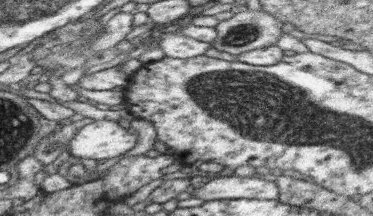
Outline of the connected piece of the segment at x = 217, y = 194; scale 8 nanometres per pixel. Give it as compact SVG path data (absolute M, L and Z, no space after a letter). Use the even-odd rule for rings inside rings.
M213 178L211 182L205 183L193 191L193 197L204 200L235 200L237 198L259 200L277 200L279 188L275 182L261 180L261 178Z

